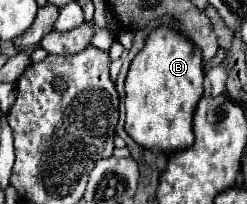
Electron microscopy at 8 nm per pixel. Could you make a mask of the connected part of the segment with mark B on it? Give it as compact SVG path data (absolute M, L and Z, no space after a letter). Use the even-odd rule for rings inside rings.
M157 27L151 31L143 51L133 59L125 79L125 131L131 135L131 139L145 149L159 151L183 151L191 147L191 143L195 143L193 113L205 91L203 77L203 59L191 41L185 41L177 31L169 27Z

